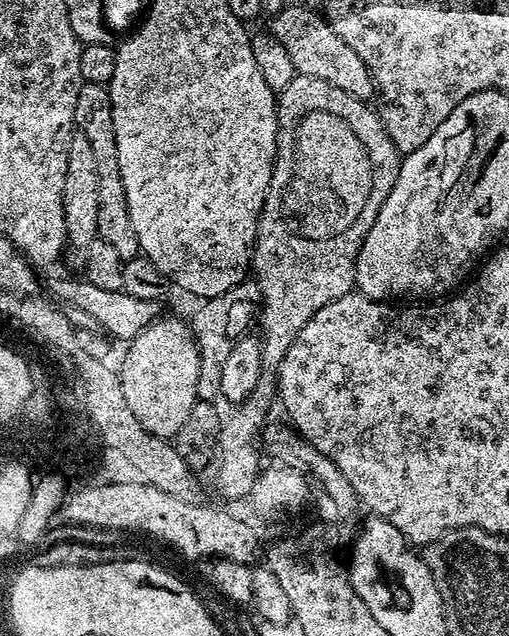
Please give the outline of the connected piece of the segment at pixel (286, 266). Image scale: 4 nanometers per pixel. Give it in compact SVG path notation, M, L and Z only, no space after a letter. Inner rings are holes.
M295 74L292 81L288 81L288 85L283 91L277 92L278 101L278 144L276 145L276 157L274 158L274 168L272 169L272 181L268 185L268 193L264 197L264 205L258 213L258 236L254 238L254 258L252 260L252 275L256 280L260 293L260 323L262 319L262 331L260 330L260 338L262 340L262 372L259 380L252 389L252 393L248 393L248 397L244 402L237 404L233 408L234 411L229 416L228 414L222 420L222 428L216 436L216 454L214 459L214 487L226 499L246 499L251 494L253 483L256 481L260 472L258 466L258 455L260 459L260 436L262 428L268 422L266 414L270 411L270 406L275 406L278 399L278 367L284 361L284 353L288 353L288 349L292 349L292 341L296 337L296 333L300 333L300 329L304 329L304 325L308 325L308 321L312 321L312 317L316 317L316 313L320 313L320 309L324 309L324 305L332 305L332 301L336 301L340 297L344 297L350 291L355 290L354 274L356 273L356 261L360 249L364 245L364 241L368 237L368 233L372 229L372 225L376 221L376 217L380 213L380 205L384 205L384 201L388 197L388 193L392 193L392 185L396 185L396 177L398 176L398 164L400 162L400 152L396 149L396 145L392 141L392 137L388 137L388 133L382 124L382 118L378 116L377 110L369 102L363 102L357 99L344 89L338 89L335 85L329 84L328 81L321 80L317 77L308 77Z

